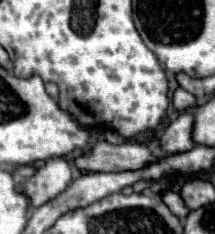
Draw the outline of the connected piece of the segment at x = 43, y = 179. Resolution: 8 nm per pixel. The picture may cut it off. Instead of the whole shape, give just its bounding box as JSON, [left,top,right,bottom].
[24,157,70,207]

